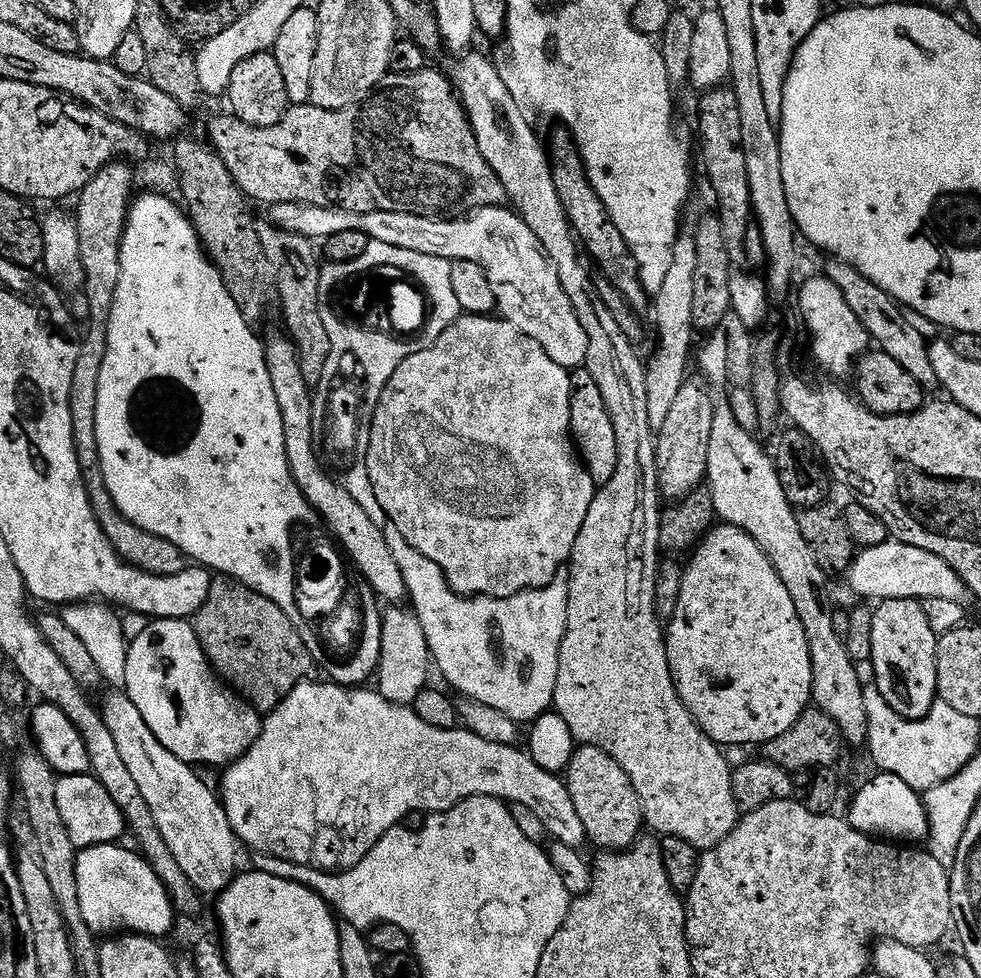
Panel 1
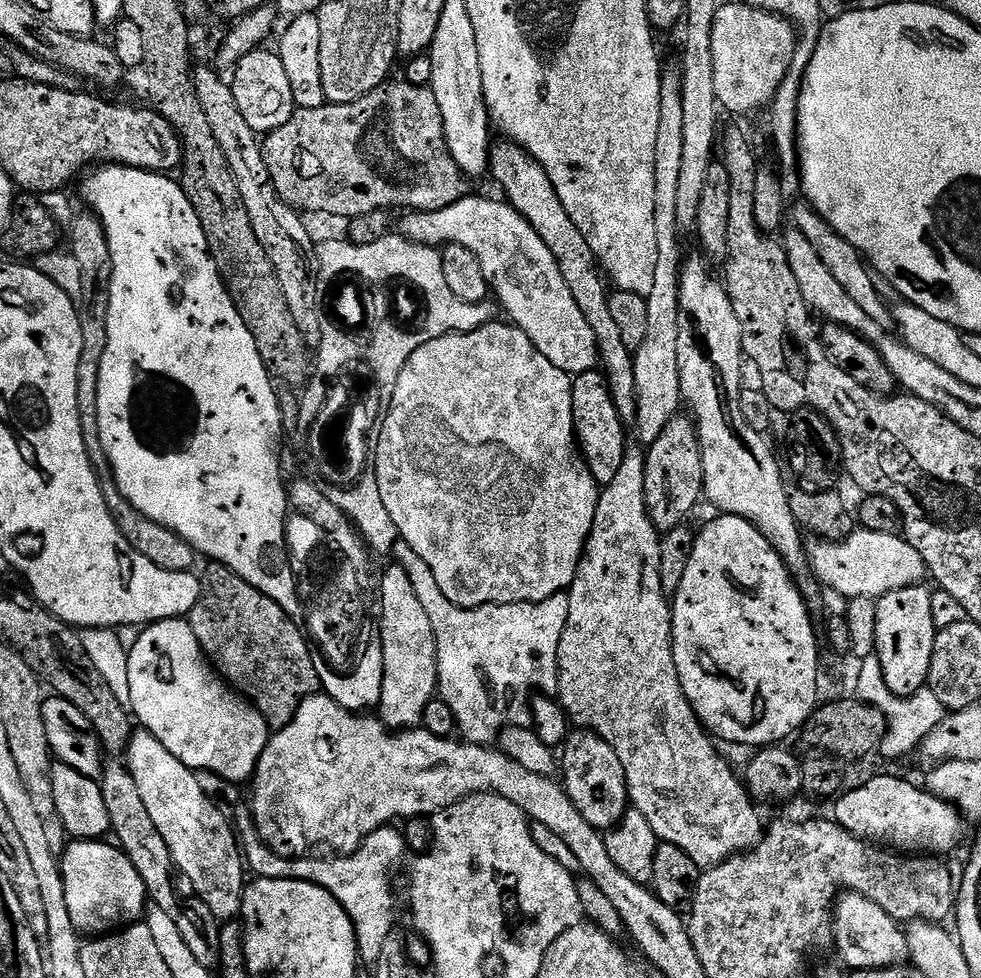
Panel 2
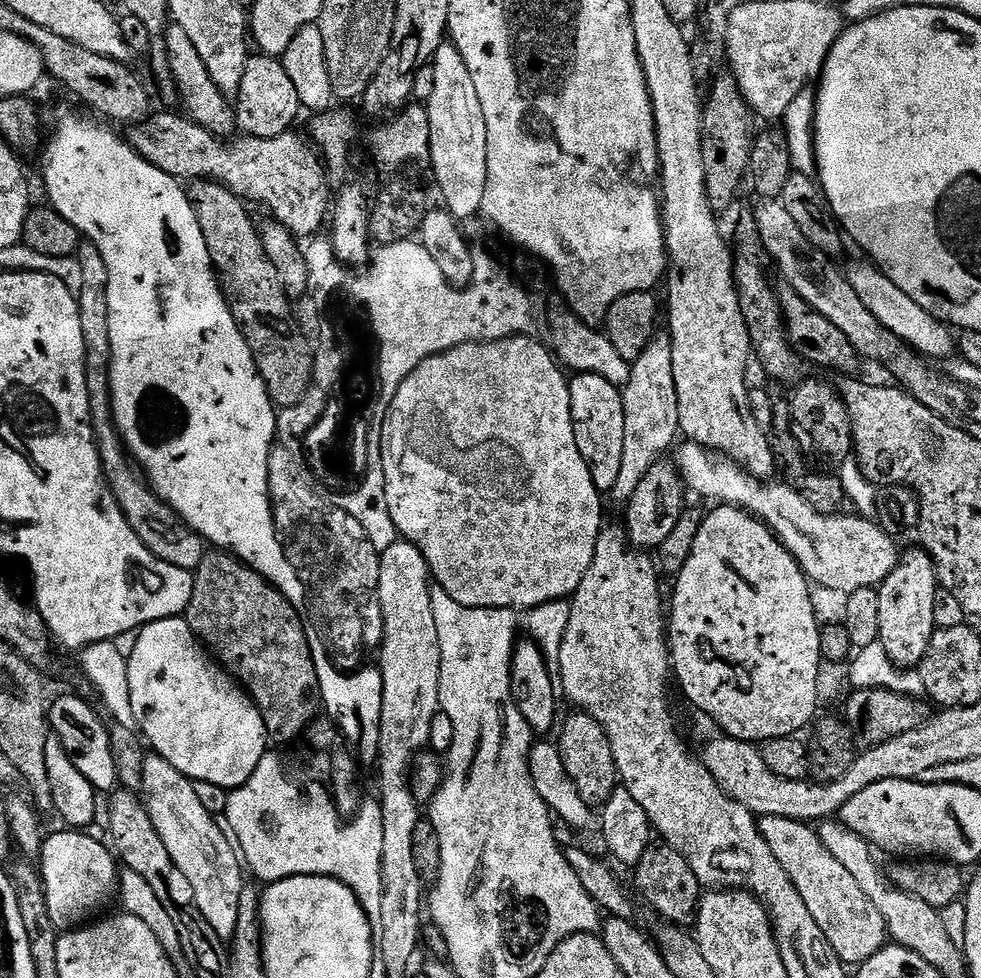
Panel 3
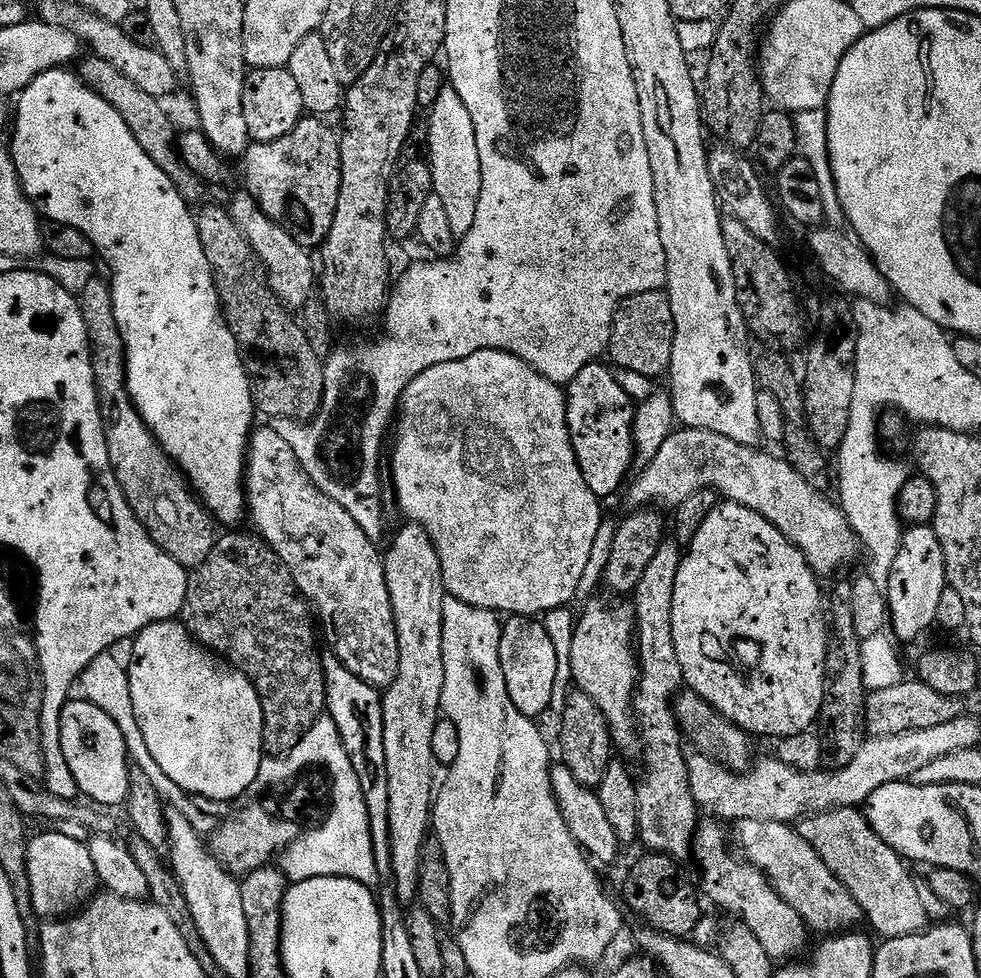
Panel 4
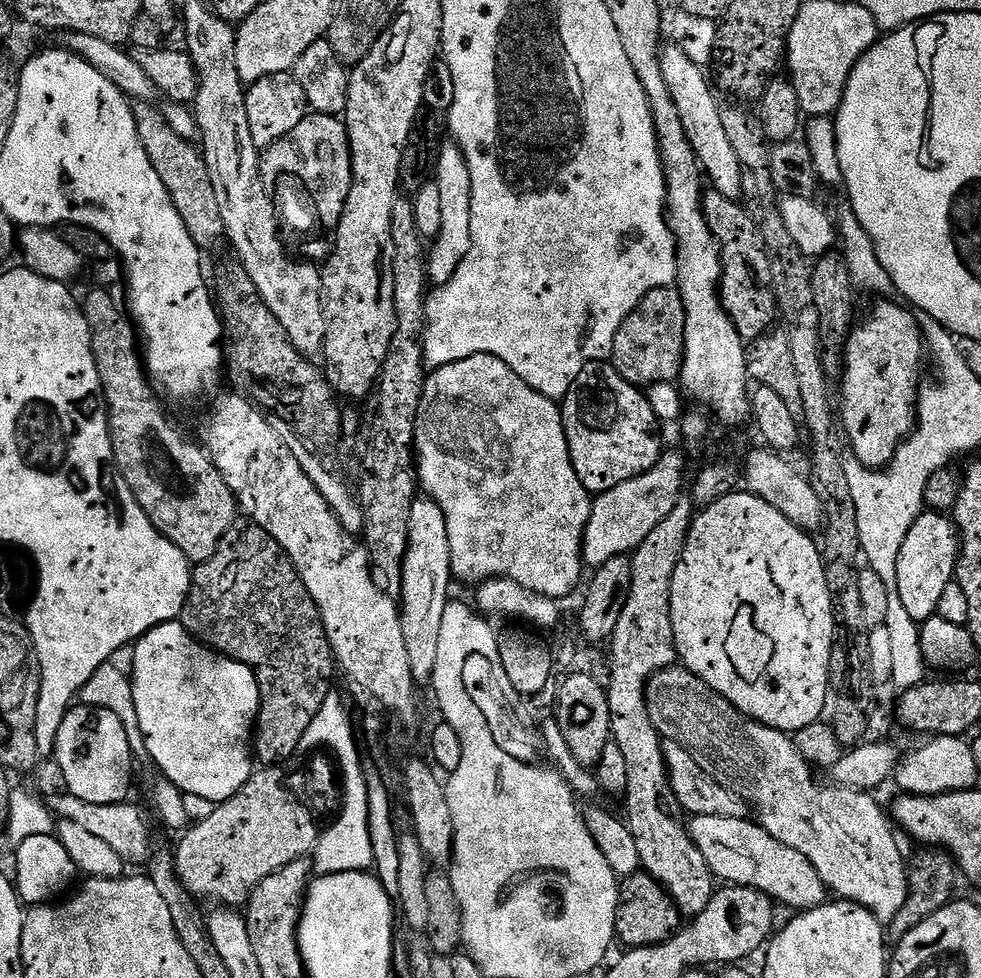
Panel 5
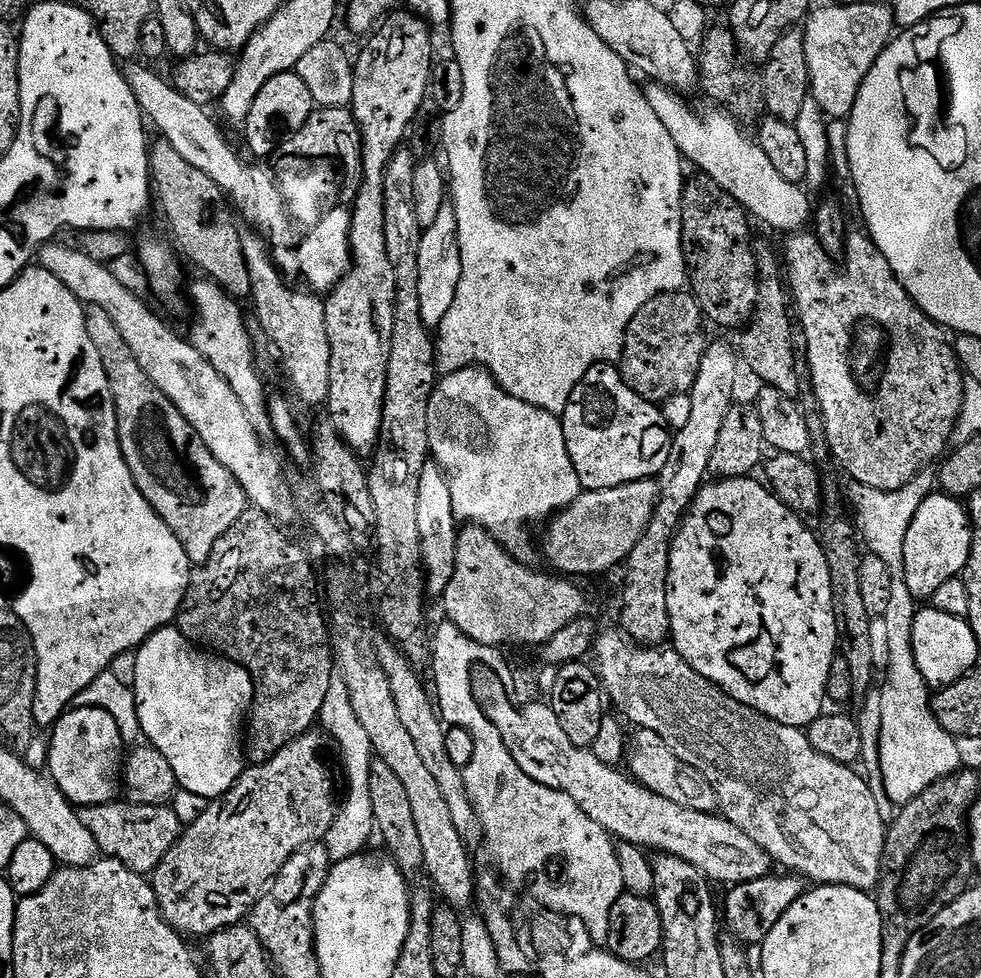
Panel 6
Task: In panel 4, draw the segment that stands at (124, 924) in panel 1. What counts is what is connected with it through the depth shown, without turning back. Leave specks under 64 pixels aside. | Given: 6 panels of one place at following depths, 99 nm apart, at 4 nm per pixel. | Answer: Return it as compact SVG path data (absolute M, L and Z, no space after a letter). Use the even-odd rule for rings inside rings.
M64 832L33 835L28 842L28 877L32 911L37 917L64 918L87 905L97 895L98 881L90 850L82 839L75 840Z

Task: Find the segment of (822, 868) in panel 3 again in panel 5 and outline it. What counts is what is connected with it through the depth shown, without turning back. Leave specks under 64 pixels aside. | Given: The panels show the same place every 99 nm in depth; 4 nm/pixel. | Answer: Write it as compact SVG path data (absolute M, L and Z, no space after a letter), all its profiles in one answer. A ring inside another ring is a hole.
M693 816L688 824L688 833L694 838L698 850L702 850L702 858L706 858L717 881L741 888L757 888L773 901L780 903L781 900L786 907L796 908L792 910L807 910L825 903L826 889L814 866L810 866L798 850L778 842L778 838L774 838L760 823L748 818Z

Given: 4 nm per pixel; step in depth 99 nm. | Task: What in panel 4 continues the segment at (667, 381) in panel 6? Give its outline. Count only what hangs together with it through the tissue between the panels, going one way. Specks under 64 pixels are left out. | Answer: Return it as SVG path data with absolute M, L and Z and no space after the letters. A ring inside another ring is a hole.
M667 291L634 294L621 302L614 314L607 355L612 356L611 363L616 368L634 370L634 374L659 378L672 367L675 333L674 310L670 310Z

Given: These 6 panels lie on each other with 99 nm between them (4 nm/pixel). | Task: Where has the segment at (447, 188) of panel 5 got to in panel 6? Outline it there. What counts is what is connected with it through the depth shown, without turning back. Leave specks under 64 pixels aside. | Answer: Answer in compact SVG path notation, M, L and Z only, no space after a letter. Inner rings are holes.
M451 203L444 204L434 221L434 226L423 229L418 246L418 299L422 310L422 322L430 330L439 329L450 306L454 306L454 294L462 282L462 254L456 229L456 211Z

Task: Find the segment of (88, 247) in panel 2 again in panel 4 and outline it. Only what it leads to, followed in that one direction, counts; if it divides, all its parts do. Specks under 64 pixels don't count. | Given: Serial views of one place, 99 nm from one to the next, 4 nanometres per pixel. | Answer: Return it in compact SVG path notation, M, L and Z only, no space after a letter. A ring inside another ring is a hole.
M93 278L79 296L80 309L82 310L82 322L86 322L86 334L90 354L92 355L92 369L94 370L94 386L98 394L98 406L102 414L102 426L106 434L106 450L110 454L110 466L118 478L118 486L138 522L150 534L150 538L174 562L189 570L202 566L206 558L210 558L210 550L214 550L218 539L217 521L211 512L204 507L199 496L192 491L188 477L177 468L176 463L162 450L162 446L154 438L154 434L142 422L138 410L134 406L132 396L128 392L128 365L124 355L124 343L122 342L122 330L118 330L118 318L114 318L114 298L107 279Z

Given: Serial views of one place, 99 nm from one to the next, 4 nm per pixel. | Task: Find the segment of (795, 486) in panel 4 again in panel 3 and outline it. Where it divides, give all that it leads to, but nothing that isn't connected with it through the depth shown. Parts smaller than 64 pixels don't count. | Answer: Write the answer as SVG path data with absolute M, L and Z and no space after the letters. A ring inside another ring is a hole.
M682 444L675 449L674 463L680 470L687 491L716 500L712 502L720 506L743 508L757 520L764 521L813 585L821 584L832 592L847 594L863 588L876 588L895 570L898 563L897 541L887 536L875 519L859 514L823 516L808 501L811 499L797 488L783 482L772 484L759 480L727 456L703 448L701 444Z

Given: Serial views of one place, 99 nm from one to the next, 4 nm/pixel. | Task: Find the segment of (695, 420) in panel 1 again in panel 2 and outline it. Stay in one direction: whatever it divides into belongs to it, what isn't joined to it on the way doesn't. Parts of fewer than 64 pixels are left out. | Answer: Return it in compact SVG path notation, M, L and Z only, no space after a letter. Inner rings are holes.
M677 414L658 434L652 444L647 445L646 455L646 506L656 531L663 534L685 523L696 503L704 496L704 471L702 450L696 433L696 421L688 414Z

